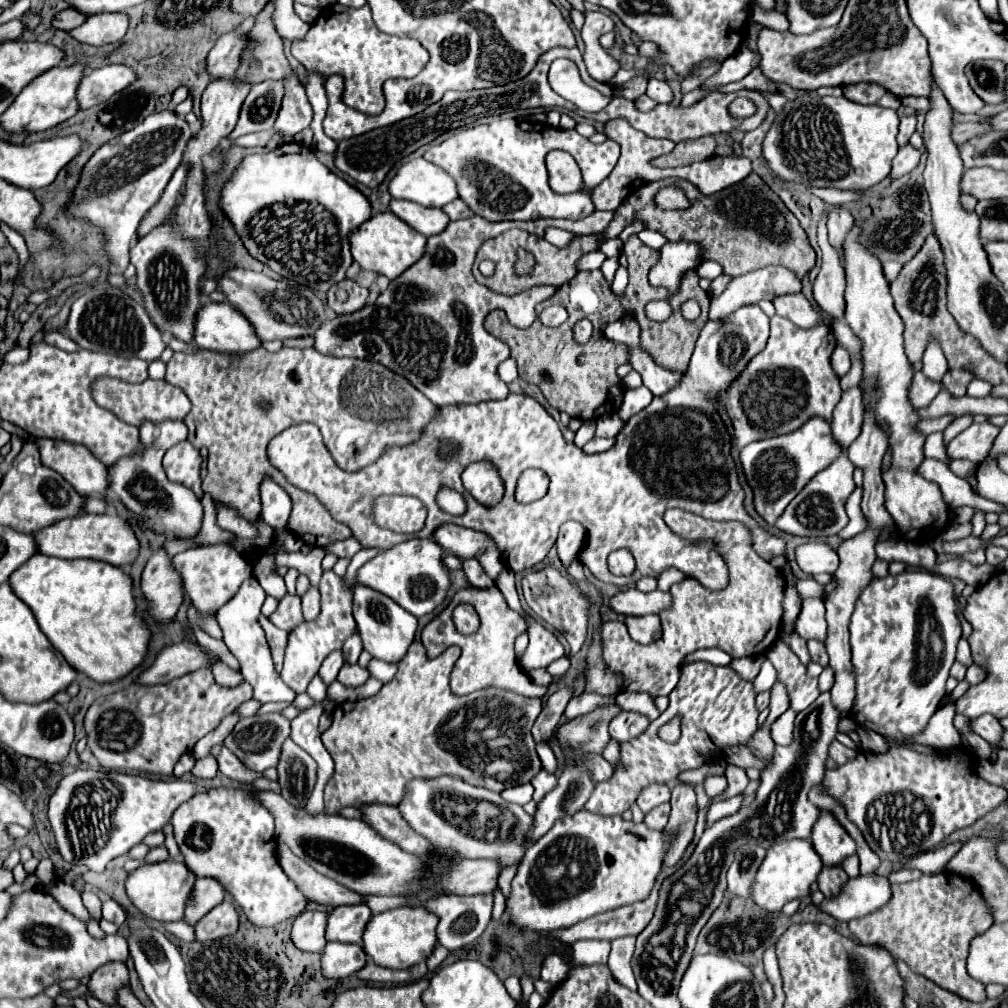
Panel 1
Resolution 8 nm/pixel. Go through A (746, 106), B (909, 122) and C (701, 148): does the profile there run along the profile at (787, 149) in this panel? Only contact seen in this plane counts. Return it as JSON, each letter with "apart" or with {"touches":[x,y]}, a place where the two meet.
{"A":"apart","B":{"touches":[897,133]},"C":"apart"}

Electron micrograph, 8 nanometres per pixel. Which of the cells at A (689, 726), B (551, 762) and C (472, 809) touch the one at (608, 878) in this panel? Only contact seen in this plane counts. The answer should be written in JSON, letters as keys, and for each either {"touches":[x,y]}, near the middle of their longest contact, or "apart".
{"A":{"touches":[601,814]},"B":"apart","C":{"touches":[523,855]}}

